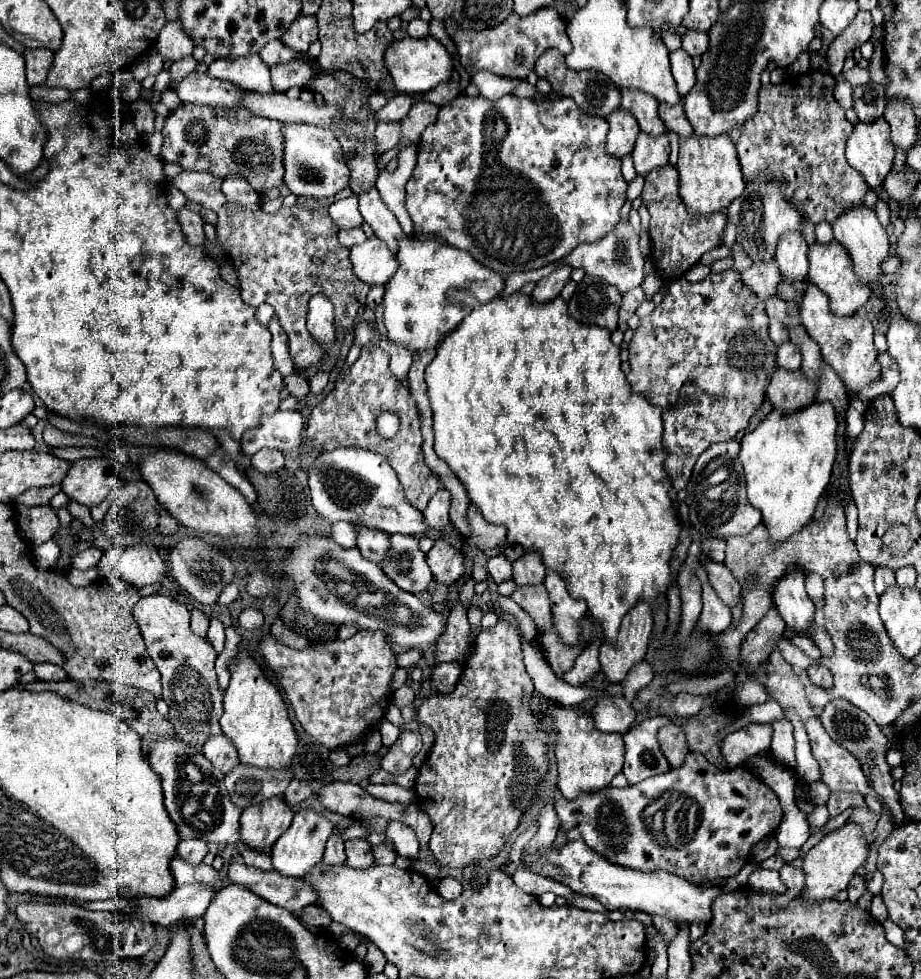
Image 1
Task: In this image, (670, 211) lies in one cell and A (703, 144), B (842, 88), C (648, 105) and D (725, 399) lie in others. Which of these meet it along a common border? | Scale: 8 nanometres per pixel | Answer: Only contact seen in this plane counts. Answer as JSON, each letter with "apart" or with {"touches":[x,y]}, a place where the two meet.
{"A":{"touches":[685,204]},"B":"apart","C":"apart","D":{"touches":[675,279]}}

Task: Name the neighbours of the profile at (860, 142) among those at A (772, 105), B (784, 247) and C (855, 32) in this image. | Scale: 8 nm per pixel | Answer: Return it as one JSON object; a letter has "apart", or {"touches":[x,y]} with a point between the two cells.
{"A":{"touches":[849,163]},"B":"apart","C":"apart"}

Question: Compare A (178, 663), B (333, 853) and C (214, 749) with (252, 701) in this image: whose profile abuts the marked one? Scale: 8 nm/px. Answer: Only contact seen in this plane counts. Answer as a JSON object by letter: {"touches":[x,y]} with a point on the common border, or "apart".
{"A":{"touches":[221,714]},"B":"apart","C":{"touches":[233,746]}}

